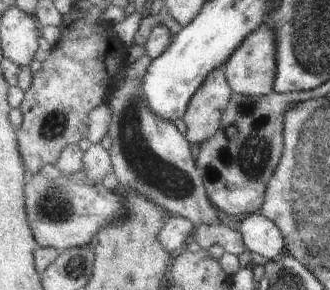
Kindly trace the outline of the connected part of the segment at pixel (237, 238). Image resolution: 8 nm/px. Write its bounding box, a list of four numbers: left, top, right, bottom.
[191,223,248,256]

